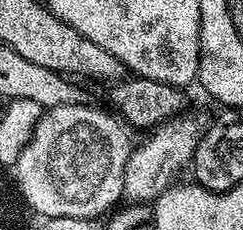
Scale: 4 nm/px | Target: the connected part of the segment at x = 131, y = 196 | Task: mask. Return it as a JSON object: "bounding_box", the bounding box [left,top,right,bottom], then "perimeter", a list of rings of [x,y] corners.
{"bounding_box":[124,112,203,204],"perimeter":[[[189,112],[182,113],[169,122],[163,122],[148,135],[146,142],[141,142],[129,151],[125,169],[124,197],[133,204],[152,204],[164,190],[178,181],[181,169],[193,161],[193,153],[203,133],[203,122],[192,118]]]}

